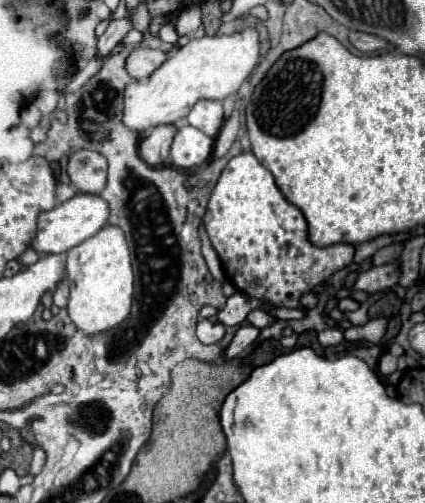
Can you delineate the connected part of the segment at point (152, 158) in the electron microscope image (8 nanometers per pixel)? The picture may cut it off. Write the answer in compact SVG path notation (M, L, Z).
M158 125L140 141L140 155L148 165L166 165L170 161L170 143L176 135L176 125Z

